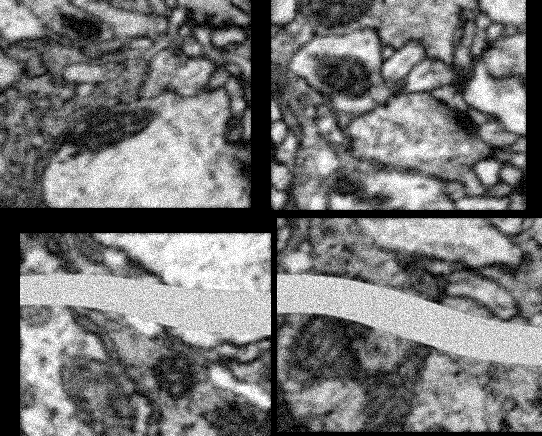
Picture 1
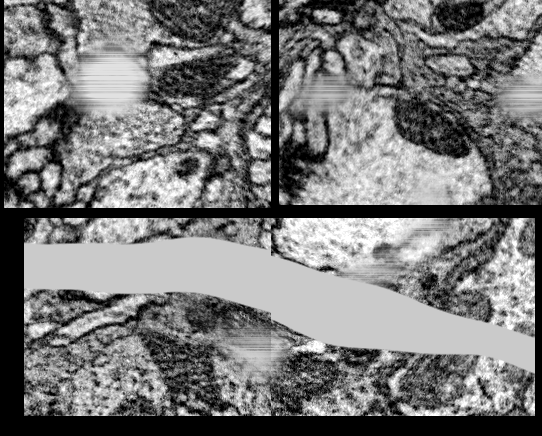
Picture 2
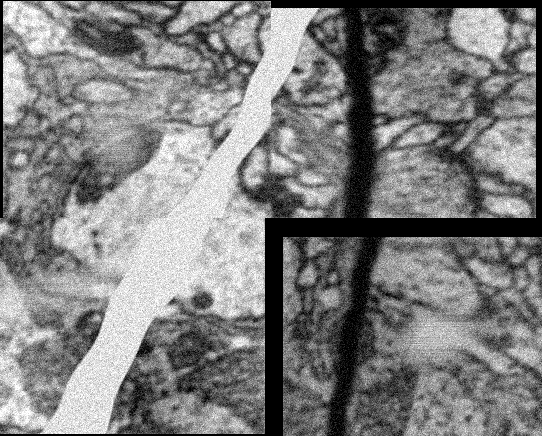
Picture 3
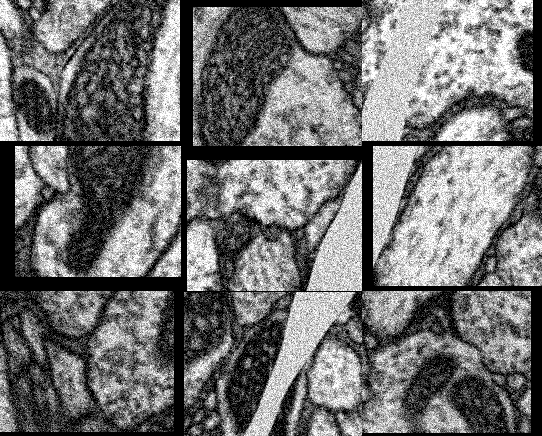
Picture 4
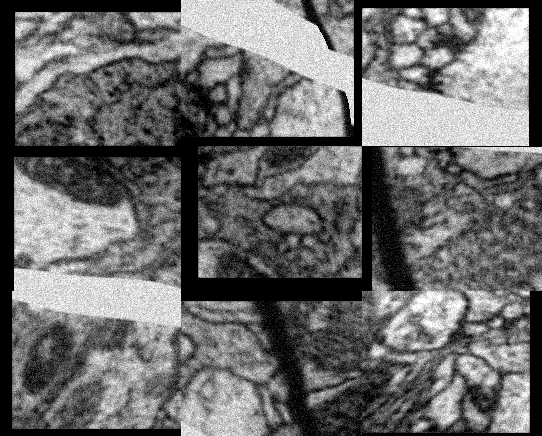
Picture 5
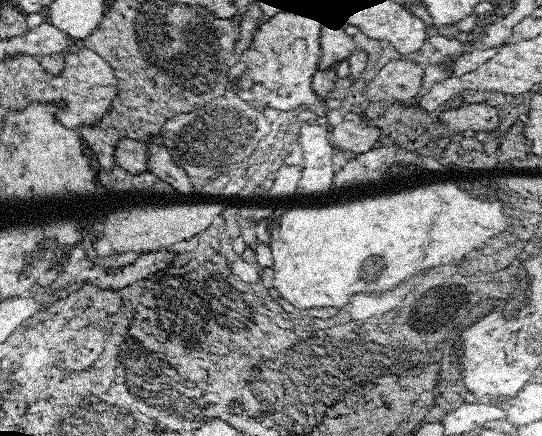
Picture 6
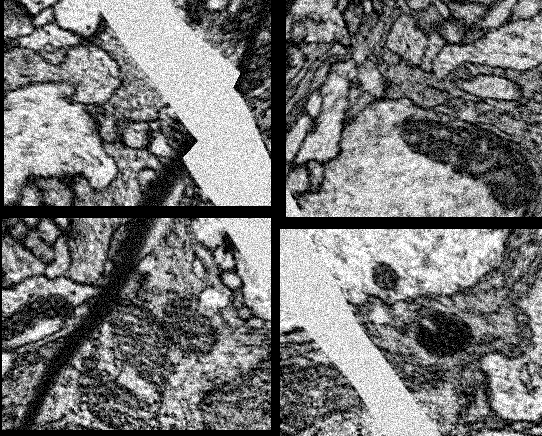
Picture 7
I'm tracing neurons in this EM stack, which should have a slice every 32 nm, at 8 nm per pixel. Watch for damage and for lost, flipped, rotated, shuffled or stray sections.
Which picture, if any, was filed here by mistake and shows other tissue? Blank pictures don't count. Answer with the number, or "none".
4

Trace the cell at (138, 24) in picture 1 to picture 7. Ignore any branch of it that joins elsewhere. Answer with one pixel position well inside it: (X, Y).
(408, 41)

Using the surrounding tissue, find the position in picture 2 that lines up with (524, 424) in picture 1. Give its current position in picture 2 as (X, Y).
(30, 406)

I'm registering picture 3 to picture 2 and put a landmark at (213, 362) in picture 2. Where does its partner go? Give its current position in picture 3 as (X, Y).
(357, 398)

